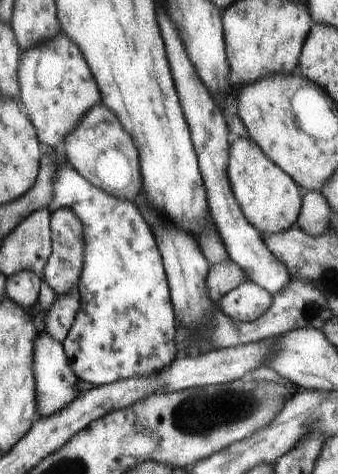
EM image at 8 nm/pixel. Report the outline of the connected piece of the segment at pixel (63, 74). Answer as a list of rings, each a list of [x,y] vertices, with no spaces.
[[[62,30],[49,40],[21,51],[17,79],[20,101],[42,146],[59,149],[64,137],[100,101],[96,81],[82,51],[78,51],[78,45],[74,45]]]

